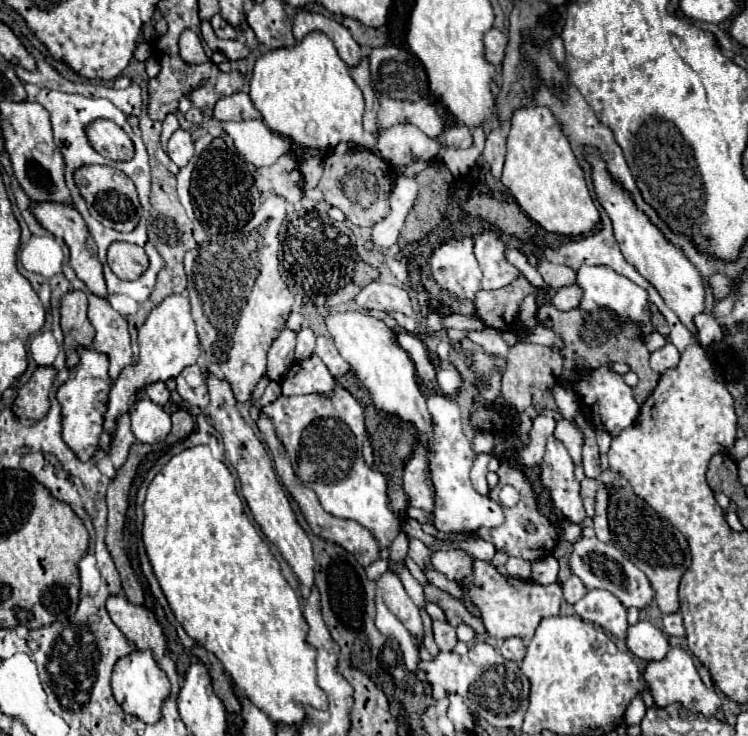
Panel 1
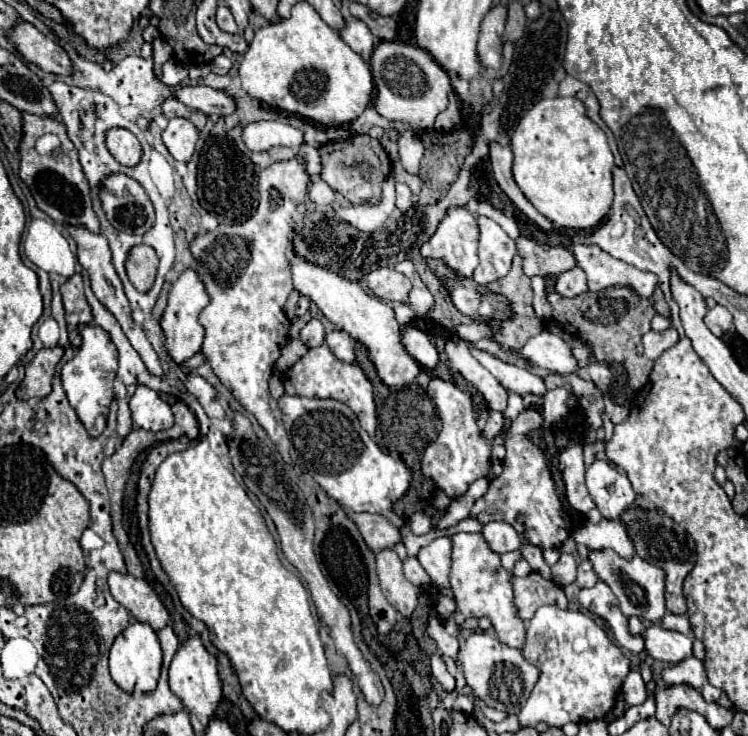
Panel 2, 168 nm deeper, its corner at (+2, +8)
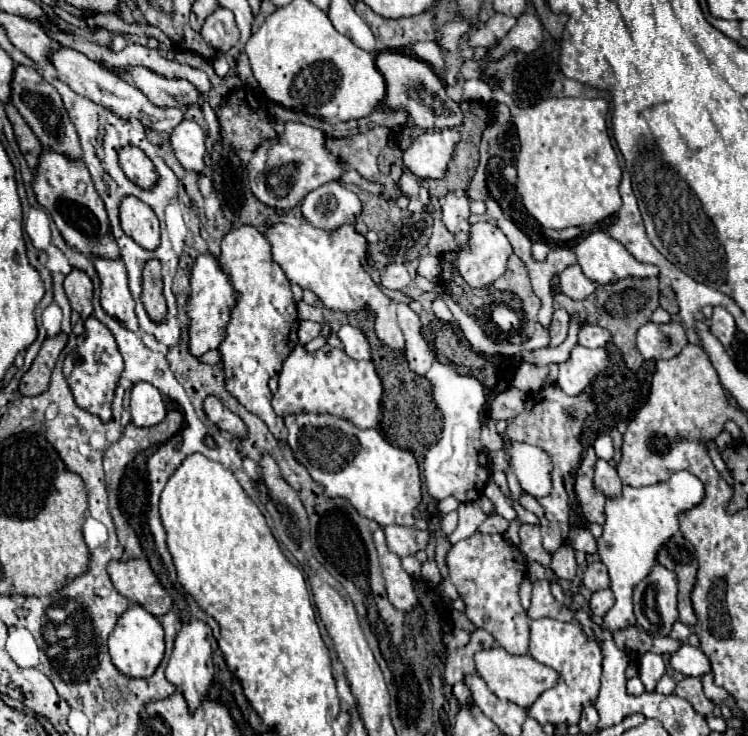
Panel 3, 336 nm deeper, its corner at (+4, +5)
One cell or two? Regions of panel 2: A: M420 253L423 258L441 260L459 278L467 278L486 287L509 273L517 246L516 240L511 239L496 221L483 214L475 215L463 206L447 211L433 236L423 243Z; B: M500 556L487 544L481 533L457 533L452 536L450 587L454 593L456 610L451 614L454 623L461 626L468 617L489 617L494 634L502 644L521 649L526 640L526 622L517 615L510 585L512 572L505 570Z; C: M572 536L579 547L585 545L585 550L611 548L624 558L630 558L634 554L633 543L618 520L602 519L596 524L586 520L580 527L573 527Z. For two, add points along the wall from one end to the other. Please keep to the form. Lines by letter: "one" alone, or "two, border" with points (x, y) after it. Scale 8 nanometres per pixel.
A: two, border (477, 215), (479, 231), (477, 263), (470, 278)
B: one
C: one

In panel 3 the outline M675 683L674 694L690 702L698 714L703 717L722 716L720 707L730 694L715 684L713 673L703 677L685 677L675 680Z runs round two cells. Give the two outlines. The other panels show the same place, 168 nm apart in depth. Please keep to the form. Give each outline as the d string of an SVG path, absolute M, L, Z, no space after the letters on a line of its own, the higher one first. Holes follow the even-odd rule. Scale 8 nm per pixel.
M713 673L701 677L701 681L706 698L709 698L711 702L717 704L719 707L721 707L722 704L725 704L725 701L729 698L730 694L725 688L720 688L715 684Z
M685 677L682 680L675 680L677 694L680 698L684 698L695 711L701 716L722 716L721 709L717 704L706 698L701 677Z

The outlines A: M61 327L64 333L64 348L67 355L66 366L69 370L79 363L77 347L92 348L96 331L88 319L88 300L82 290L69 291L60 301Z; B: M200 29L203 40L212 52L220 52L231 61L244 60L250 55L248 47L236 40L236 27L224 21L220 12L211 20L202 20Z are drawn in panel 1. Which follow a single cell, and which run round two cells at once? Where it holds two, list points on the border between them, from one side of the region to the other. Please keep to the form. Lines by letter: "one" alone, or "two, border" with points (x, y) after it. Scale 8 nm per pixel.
A: one
B: two, border (210, 20), (213, 31), (219, 37), (235, 40)

